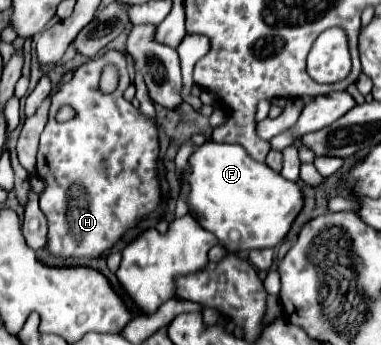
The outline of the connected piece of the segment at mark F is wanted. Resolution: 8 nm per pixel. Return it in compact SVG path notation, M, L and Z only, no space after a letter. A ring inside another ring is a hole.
M207 142L197 148L189 158L191 166L191 194L189 208L199 218L201 226L217 236L217 240L227 248L227 252L253 250L253 248L277 248L289 234L297 214L303 210L303 190L297 182L285 180L279 172L247 156L247 152L235 144Z

